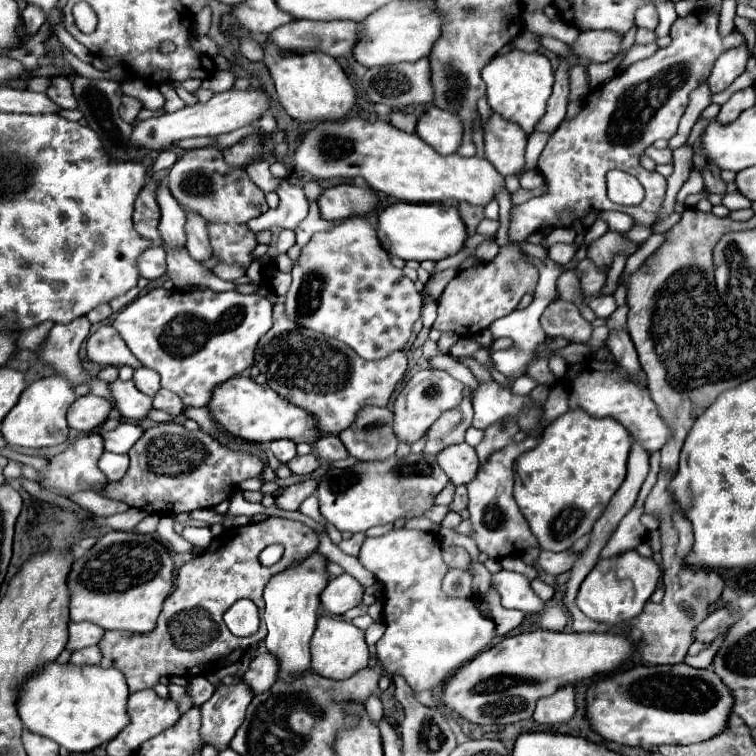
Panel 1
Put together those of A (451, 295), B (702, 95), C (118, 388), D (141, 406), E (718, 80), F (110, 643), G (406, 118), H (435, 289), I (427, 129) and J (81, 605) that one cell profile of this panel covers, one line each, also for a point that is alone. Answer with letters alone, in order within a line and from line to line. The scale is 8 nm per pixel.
A
B
C D
E
F
G
H
I
J

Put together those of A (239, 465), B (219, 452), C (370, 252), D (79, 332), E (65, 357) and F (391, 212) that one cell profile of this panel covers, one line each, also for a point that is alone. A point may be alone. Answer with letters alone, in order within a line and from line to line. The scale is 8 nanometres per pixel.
A B
C
D E
F

